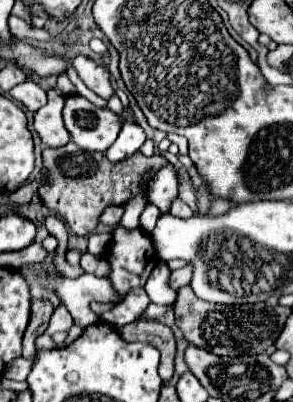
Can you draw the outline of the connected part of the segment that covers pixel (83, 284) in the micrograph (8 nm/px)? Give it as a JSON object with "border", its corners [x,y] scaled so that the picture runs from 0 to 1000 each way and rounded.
{"border":[[[130,679],[130,694],[143,699],[143,714],[157,724],[184,729],[205,744],[205,754],[225,759],[253,803],[280,818],[338,796],[338,789],[307,769],[314,749],[389,754],[403,744],[369,694],[328,689],[307,679],[287,679],[259,694],[205,689],[191,679]]]}

